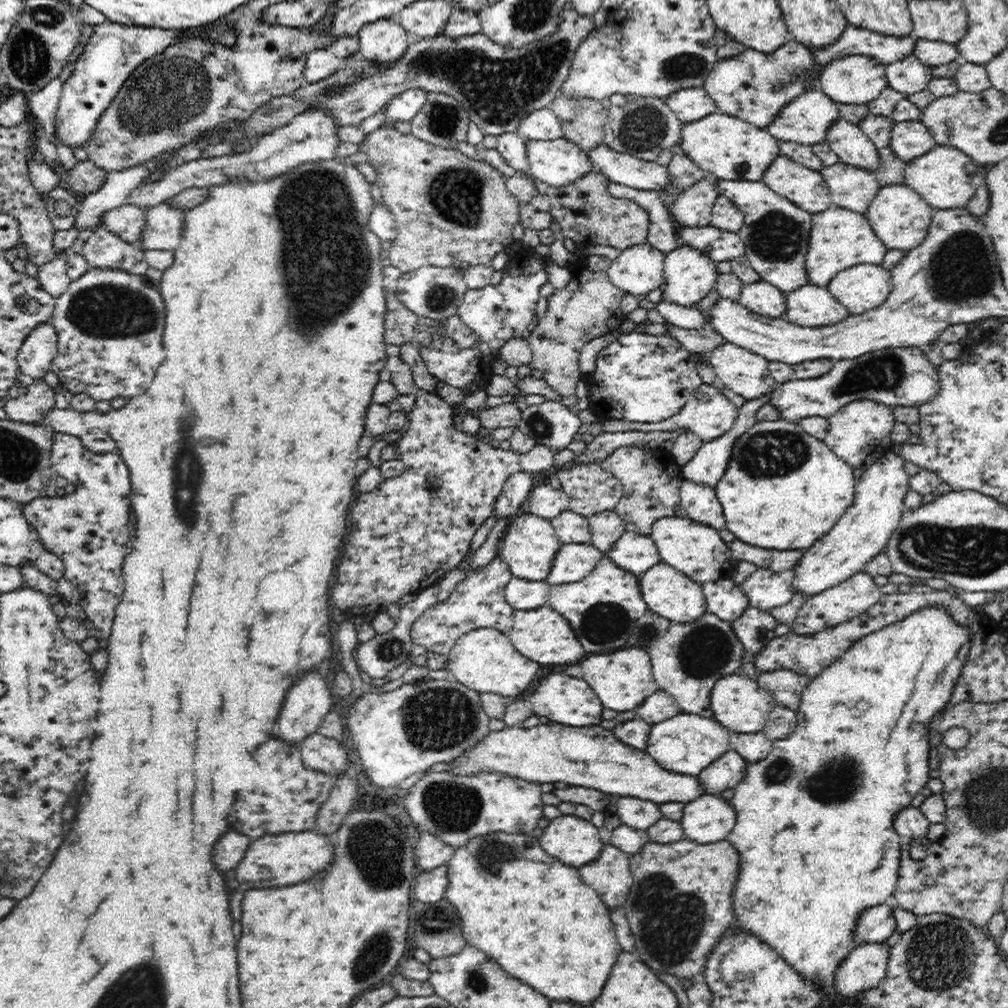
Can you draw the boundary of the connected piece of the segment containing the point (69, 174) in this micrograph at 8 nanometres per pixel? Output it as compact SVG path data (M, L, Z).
M90 160L79 161L70 169L66 169L66 166L58 162L50 164L50 168L53 168L59 176L59 184L53 190L56 188L68 190L79 200L102 190L108 176L104 169Z

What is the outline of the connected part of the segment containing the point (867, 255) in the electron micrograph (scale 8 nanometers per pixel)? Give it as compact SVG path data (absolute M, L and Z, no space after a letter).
M833 206L813 214L811 219L812 230L805 265L812 285L826 287L838 272L857 264L882 264L889 248L878 239L865 213Z

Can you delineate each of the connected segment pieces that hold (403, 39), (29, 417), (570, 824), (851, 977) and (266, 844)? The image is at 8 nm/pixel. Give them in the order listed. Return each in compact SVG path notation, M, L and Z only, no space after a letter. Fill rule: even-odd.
M380 18L360 26L359 53L372 62L398 60L408 44L406 29L395 18Z
M43 378L26 381L28 392L23 396L12 394L3 410L6 418L23 423L41 423L42 418L55 407L54 389Z
M576 815L554 818L539 839L542 848L568 866L582 866L598 858L602 840L598 827Z
M884 943L855 946L834 970L833 992L848 998L879 985L886 976L888 950Z
M316 830L302 832L288 832L278 836L262 836L250 844L246 856L236 866L236 880L240 882L242 890L248 888L262 888L262 886L288 886L310 880L320 870L324 870L334 860L332 844L326 836Z

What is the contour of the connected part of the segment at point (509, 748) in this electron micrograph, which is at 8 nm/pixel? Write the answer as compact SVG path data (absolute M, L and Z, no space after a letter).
M550 721L532 728L514 726L489 732L489 735L478 743L477 747L467 750L453 761L449 771L455 772L456 775L476 775L476 772L480 770L501 772L504 775L514 776L516 779L540 784L564 782L572 787L595 788L603 793L620 797L638 797L642 800L651 800L656 804L664 804L672 800L688 803L704 794L696 776L678 776L673 772L666 772L650 758L648 752L624 744L618 740L613 731L596 724L574 727Z

